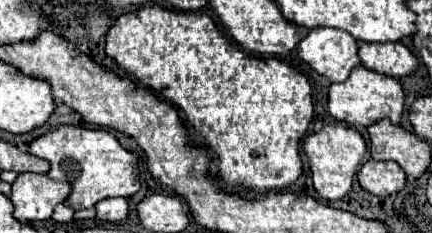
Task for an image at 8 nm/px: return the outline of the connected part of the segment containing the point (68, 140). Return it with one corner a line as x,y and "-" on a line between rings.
58,126
46,136
36,138
28,146
34,156
42,156
44,160
50,162
52,168
48,176
52,180
70,182
70,174
76,174
76,172
80,174
70,182
72,194
64,202
74,210
92,208
104,198
116,198
116,196
130,198
140,190
140,180
136,178
136,172
134,172
134,164
138,162
136,156
130,150
122,148
118,138
104,128
90,130
90,128
78,128
78,126

